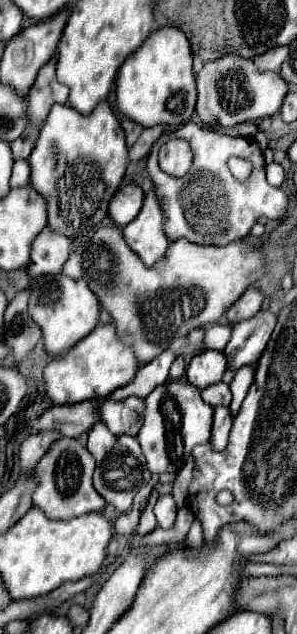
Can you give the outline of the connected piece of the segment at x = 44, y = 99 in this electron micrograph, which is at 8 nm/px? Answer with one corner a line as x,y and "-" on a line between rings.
53,56
37,74
27,100
29,100
29,120
43,124
45,116
49,114
49,108
53,104
65,104
67,96
69,96
69,88
65,88
63,84
57,82
55,78
55,64
57,64
57,56

